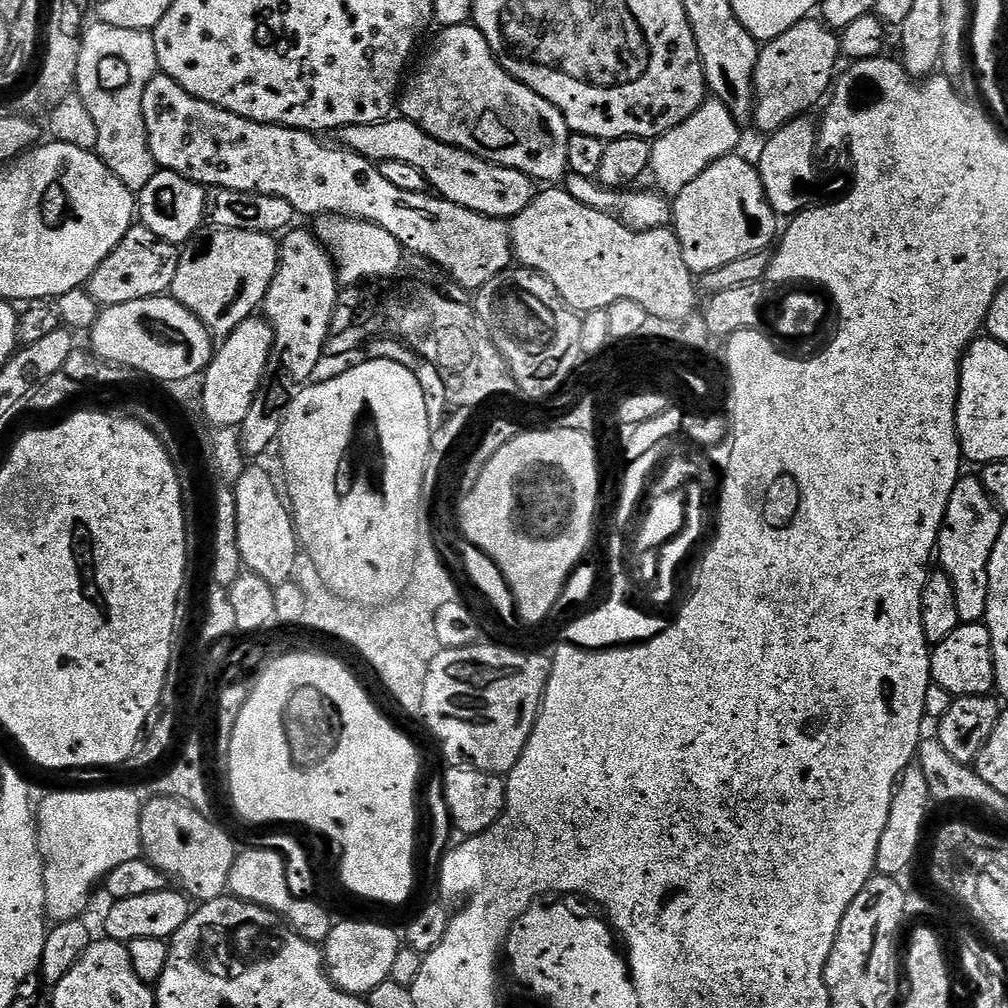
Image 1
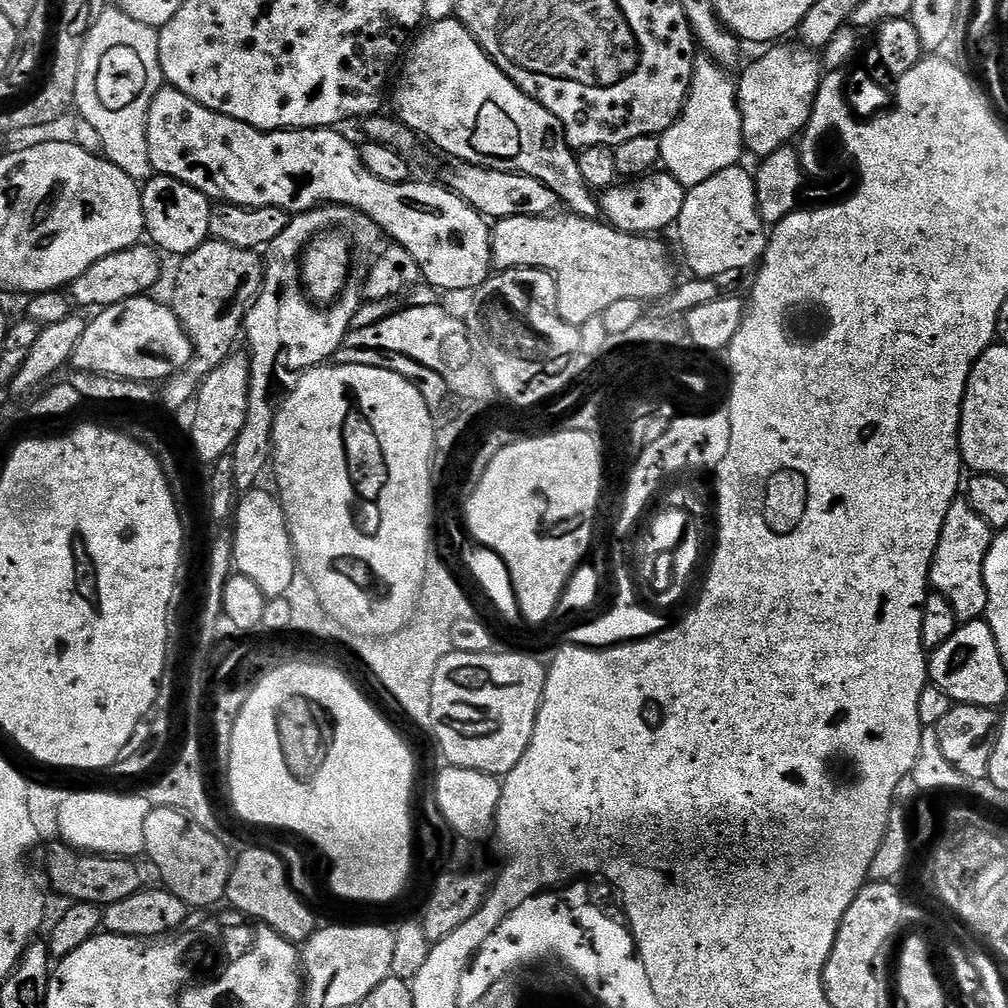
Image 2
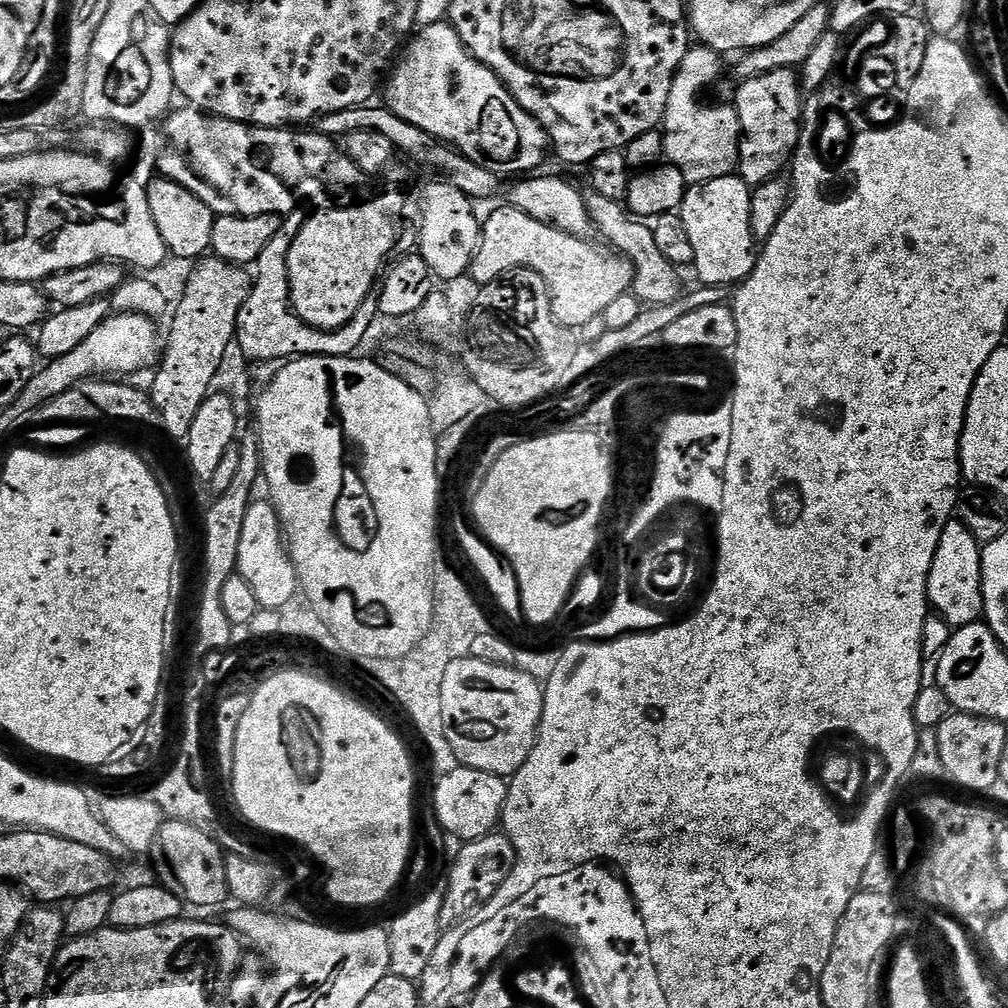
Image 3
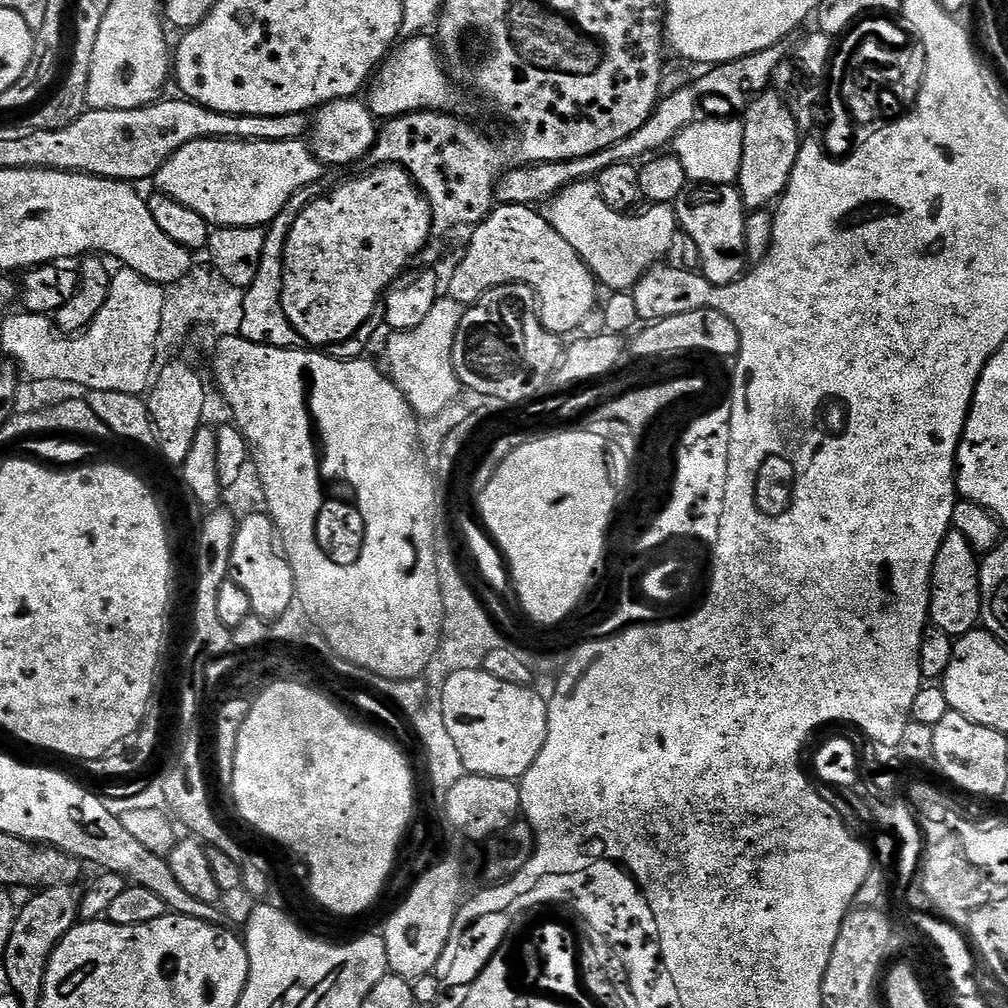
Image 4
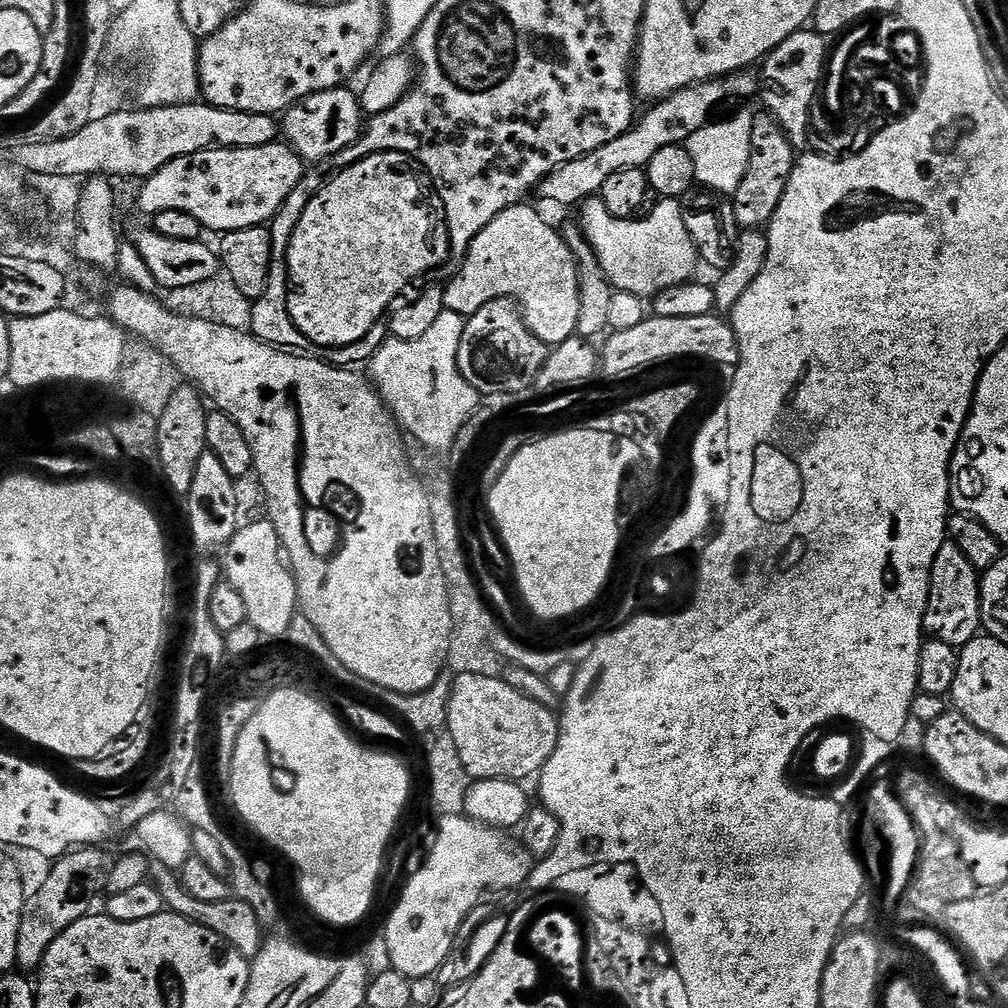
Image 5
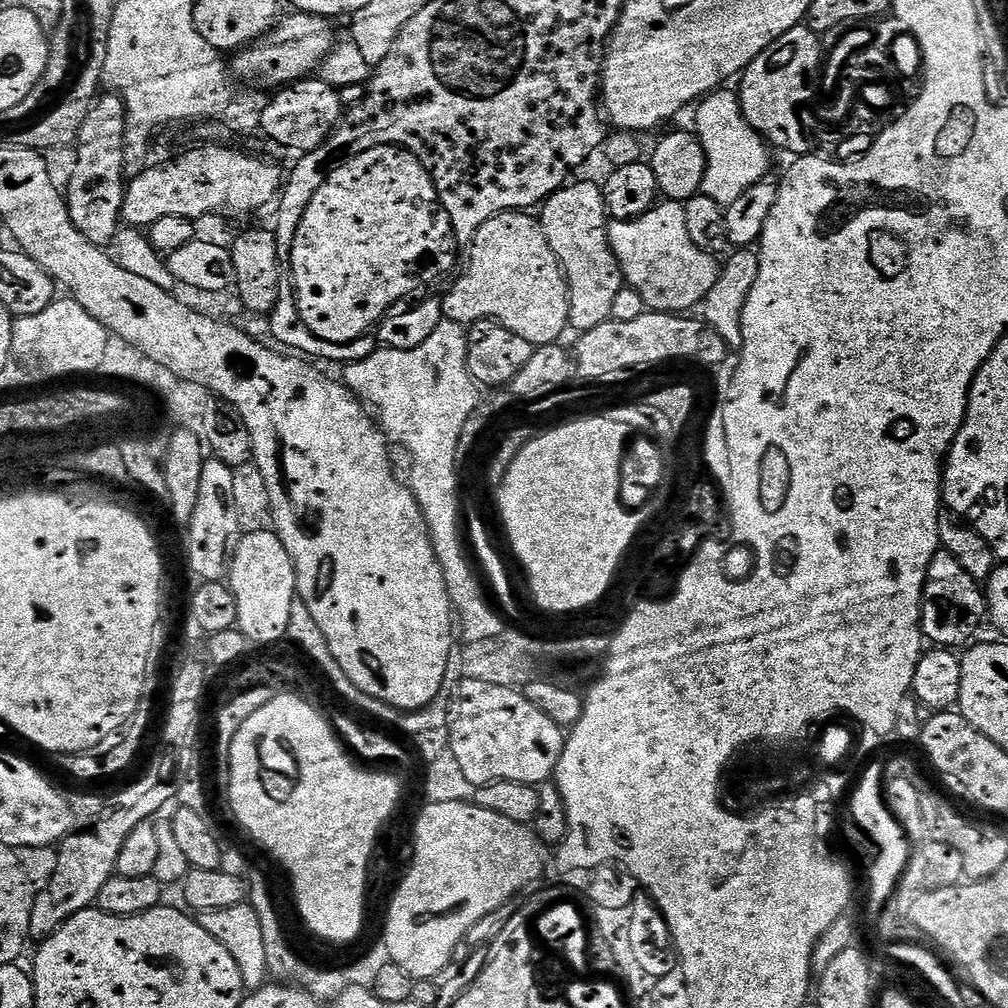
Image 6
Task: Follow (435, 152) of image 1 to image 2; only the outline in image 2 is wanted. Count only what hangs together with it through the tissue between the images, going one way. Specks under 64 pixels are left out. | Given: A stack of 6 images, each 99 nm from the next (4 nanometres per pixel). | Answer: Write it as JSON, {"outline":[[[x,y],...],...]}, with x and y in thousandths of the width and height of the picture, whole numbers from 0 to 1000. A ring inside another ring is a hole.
{"outline":[[[456,161],[451,165],[453,167],[449,171],[438,176],[439,182],[485,219],[491,220],[511,214],[546,214],[553,209],[554,199],[550,188],[534,181],[534,177],[519,175],[516,171],[486,169],[473,163]]]}

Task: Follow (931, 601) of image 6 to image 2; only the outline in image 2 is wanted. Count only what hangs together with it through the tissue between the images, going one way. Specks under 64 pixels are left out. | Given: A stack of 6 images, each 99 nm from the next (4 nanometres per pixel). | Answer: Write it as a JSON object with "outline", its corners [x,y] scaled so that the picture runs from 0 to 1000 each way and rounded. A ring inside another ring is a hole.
{"outline":[[[949,494],[942,506],[938,506],[938,518],[935,518],[935,530],[927,546],[925,561],[921,566],[921,577],[924,586],[942,597],[949,616],[973,614],[980,605],[980,586],[976,563],[980,547],[986,535],[986,525],[967,509],[959,495]]]}

